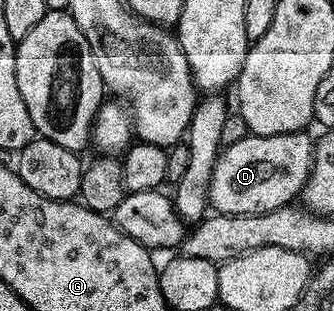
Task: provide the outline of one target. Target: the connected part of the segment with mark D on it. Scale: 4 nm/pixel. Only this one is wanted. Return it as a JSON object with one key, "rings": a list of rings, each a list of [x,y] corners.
{"rings":[[[306,133],[249,134],[236,145],[221,148],[211,177],[209,206],[219,215],[247,215],[293,204],[308,181],[313,160],[314,143]]]}

